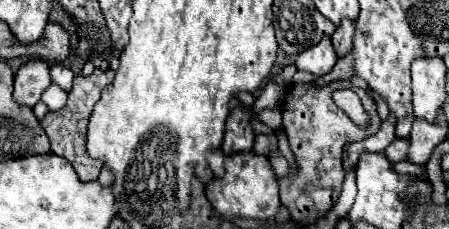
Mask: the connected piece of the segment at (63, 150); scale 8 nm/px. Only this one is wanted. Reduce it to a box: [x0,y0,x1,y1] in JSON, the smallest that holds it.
[40,68,114,182]

